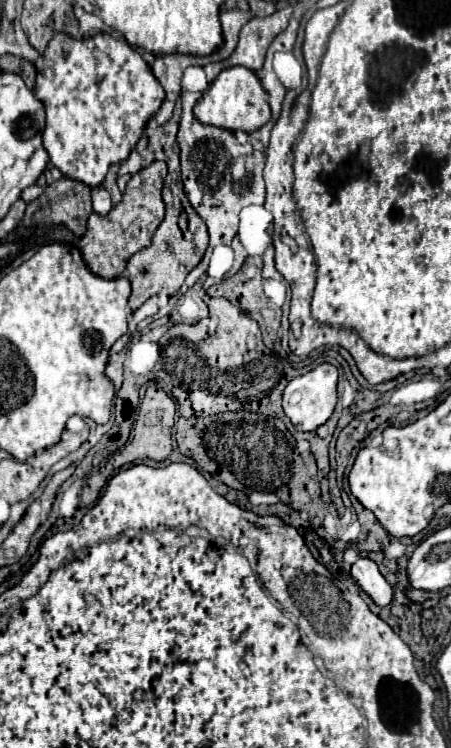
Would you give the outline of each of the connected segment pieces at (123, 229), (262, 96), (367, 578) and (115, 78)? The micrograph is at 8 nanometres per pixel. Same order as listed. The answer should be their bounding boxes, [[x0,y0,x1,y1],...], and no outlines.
[[79,162,167,278],[193,66,271,132],[351,558,393,606],[33,32,165,188]]

